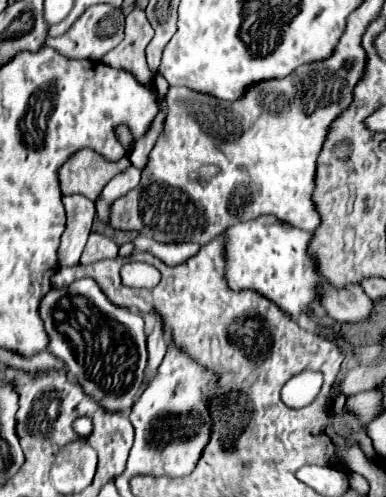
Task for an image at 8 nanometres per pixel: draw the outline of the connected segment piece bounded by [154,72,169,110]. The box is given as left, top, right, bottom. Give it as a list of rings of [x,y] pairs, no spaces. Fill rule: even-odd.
[[[159,72],[155,73],[154,83],[158,93],[160,94],[158,97],[159,108],[164,110],[166,108],[165,96],[168,91],[169,84]]]

